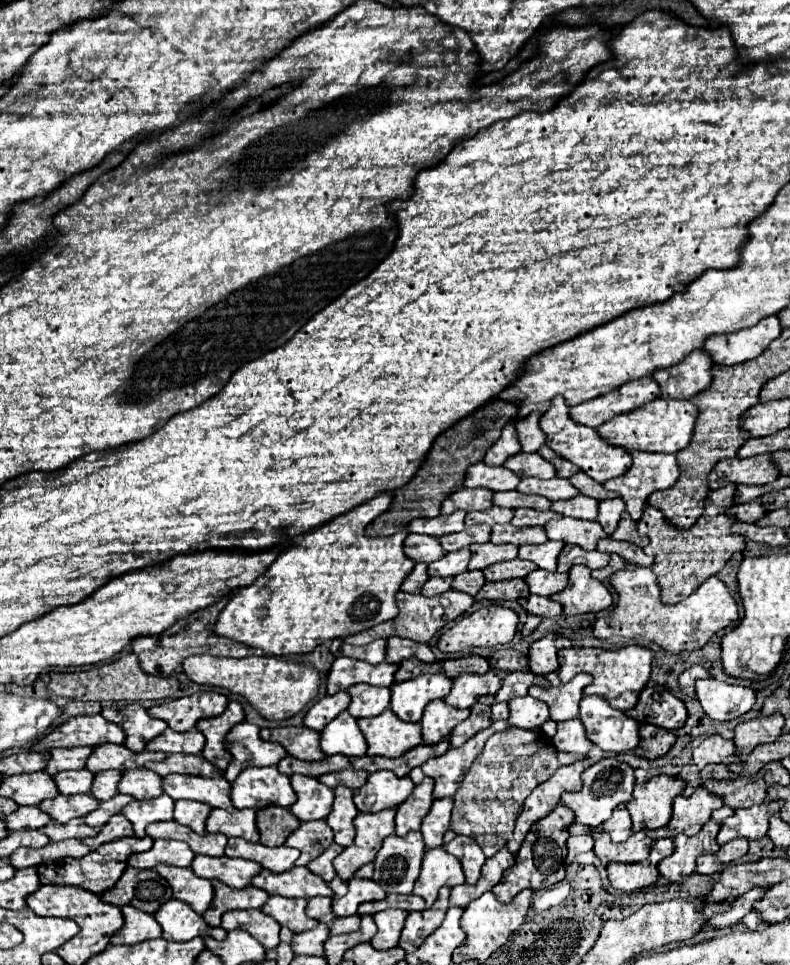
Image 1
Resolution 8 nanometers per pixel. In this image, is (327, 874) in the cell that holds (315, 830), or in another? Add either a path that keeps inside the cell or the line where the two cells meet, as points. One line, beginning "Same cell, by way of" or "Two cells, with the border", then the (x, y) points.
Two cells, with the border (308, 867), (312, 860), (320, 856), (334, 842)

